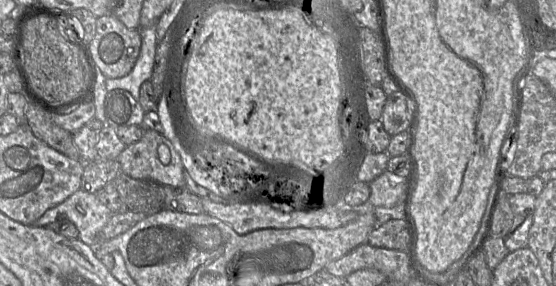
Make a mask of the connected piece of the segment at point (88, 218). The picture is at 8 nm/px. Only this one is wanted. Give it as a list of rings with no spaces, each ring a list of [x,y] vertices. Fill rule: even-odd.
[[[81,188],[68,197],[59,205],[47,210],[33,225],[38,227],[47,227],[47,225],[57,221],[58,219],[68,220],[72,222],[79,231],[79,239],[92,246],[98,245],[98,233],[106,225],[112,216],[112,212],[102,204],[96,194],[88,193]],[[77,205],[82,207],[82,212],[77,209]]]

